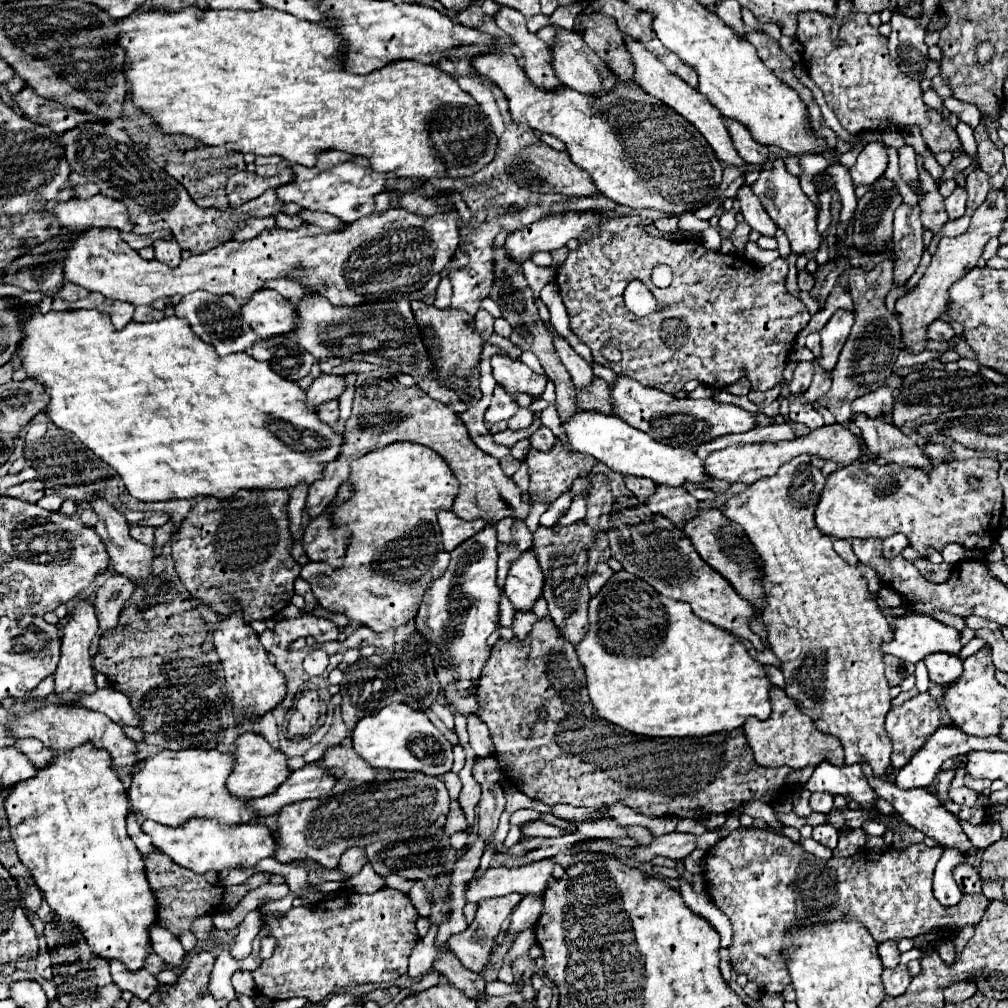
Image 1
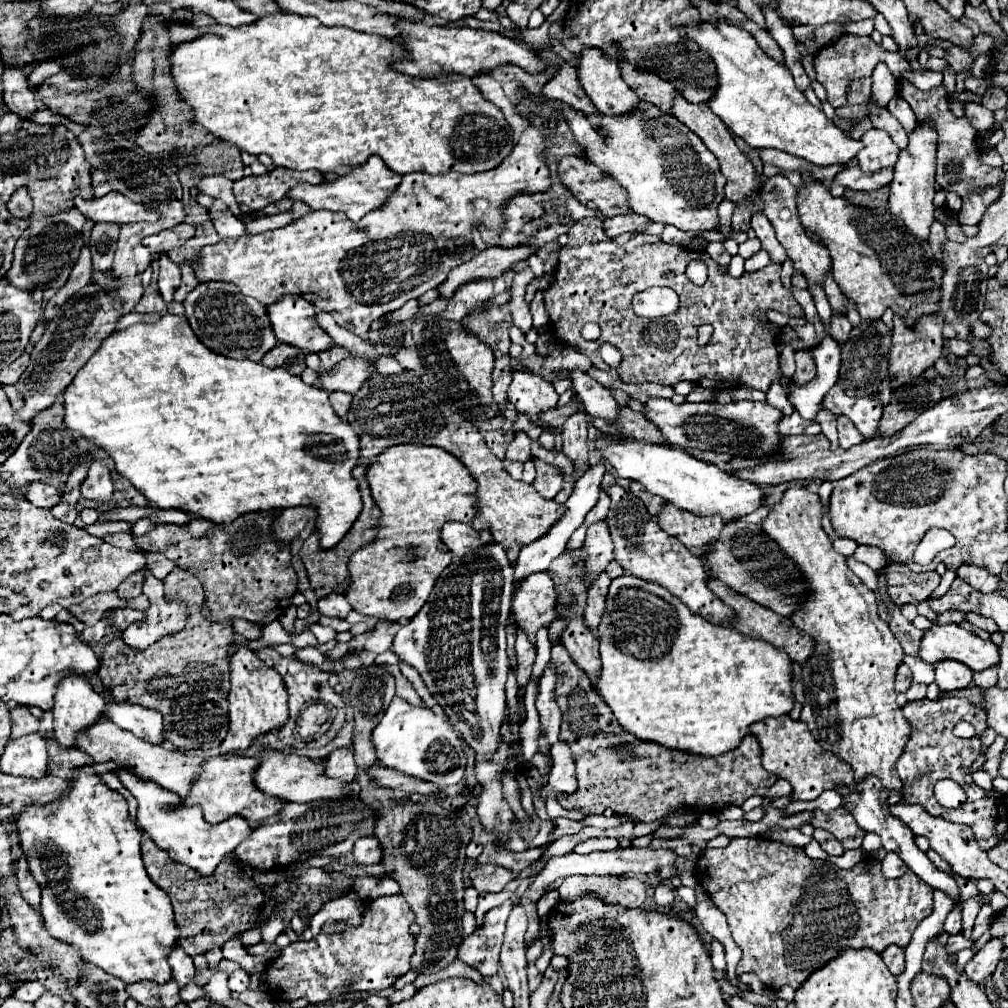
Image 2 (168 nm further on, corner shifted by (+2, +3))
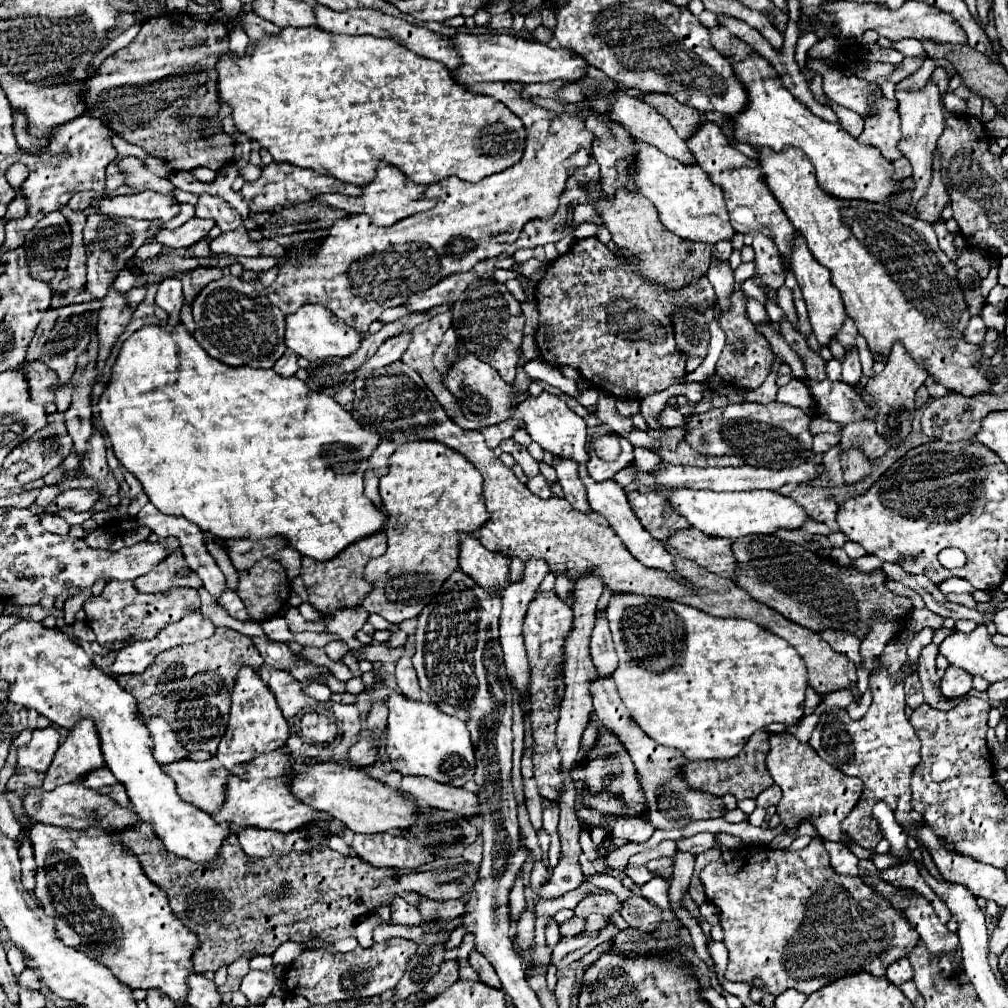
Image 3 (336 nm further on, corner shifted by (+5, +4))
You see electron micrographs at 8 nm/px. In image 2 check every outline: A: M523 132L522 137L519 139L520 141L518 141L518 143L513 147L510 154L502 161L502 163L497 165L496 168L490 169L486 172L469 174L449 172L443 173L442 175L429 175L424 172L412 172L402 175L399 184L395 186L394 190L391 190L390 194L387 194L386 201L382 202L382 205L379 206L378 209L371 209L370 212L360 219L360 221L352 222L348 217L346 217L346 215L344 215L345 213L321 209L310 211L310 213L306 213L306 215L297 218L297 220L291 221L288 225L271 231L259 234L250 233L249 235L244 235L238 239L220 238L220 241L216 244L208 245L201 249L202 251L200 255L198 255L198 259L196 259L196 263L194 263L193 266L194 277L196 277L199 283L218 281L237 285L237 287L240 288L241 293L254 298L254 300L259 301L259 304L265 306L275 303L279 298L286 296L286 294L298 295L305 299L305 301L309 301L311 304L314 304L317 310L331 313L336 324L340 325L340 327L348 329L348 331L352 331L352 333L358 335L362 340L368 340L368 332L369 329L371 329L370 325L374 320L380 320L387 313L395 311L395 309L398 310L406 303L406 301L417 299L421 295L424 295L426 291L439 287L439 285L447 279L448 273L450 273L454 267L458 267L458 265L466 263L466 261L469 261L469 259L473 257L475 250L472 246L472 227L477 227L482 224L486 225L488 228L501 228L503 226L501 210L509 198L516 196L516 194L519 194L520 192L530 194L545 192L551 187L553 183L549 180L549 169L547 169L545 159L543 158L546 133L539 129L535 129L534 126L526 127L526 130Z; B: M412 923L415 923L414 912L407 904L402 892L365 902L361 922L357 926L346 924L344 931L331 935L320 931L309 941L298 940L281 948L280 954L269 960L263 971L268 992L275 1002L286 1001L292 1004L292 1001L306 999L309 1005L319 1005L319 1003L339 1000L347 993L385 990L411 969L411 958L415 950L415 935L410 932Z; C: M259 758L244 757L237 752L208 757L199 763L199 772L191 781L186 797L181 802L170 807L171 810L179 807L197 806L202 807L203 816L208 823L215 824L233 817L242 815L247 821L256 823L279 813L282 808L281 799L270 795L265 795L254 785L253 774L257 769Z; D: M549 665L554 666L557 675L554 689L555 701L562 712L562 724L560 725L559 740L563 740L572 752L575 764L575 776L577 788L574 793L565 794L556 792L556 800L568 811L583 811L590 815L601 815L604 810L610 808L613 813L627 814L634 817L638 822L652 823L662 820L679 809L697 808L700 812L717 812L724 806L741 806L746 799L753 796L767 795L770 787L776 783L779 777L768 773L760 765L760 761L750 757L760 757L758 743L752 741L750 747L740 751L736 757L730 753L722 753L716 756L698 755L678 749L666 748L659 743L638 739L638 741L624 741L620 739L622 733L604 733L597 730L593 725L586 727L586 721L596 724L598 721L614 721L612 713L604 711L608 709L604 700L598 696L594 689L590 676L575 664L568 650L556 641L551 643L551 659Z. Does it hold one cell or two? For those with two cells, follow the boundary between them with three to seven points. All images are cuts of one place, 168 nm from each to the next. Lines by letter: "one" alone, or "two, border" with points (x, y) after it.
A: one
B: one
C: one
D: one

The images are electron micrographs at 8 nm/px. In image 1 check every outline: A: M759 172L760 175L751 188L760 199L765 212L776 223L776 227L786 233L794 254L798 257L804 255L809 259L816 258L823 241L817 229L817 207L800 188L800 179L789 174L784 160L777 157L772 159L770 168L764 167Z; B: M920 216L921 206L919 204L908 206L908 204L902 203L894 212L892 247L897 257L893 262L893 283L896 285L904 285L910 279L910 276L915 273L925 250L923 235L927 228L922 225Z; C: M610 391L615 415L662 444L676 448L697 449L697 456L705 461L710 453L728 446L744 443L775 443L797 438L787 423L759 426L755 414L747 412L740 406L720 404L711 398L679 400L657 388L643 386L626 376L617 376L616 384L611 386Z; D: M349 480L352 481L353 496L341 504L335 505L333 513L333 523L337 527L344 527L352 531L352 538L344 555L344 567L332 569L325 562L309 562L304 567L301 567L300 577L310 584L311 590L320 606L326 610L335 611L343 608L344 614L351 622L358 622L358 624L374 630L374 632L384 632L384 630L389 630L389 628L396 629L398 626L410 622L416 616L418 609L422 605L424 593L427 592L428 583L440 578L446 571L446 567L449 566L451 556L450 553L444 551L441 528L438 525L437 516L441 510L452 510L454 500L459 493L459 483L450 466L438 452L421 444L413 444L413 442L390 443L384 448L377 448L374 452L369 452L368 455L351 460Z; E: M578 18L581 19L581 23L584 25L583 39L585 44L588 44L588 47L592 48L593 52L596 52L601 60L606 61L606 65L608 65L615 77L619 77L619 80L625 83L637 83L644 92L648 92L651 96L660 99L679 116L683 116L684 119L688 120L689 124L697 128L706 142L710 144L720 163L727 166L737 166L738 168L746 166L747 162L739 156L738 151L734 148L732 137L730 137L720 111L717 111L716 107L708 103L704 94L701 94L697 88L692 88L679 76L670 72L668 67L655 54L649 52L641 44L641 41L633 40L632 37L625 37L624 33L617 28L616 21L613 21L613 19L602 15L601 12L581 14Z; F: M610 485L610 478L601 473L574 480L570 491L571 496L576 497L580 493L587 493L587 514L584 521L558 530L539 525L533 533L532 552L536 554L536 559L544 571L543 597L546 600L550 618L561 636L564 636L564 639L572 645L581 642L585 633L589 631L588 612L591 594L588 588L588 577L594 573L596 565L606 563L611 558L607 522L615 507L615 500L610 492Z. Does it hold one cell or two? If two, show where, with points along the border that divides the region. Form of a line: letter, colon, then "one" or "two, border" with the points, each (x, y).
A: one
B: one
C: two, border (758, 426), (741, 433), (717, 437), (703, 443), (697, 449)
D: one
E: two, border (625, 37), (624, 46), (632, 61), (632, 76), (635, 81)
F: two, border (584, 521), (595, 531), (606, 531)

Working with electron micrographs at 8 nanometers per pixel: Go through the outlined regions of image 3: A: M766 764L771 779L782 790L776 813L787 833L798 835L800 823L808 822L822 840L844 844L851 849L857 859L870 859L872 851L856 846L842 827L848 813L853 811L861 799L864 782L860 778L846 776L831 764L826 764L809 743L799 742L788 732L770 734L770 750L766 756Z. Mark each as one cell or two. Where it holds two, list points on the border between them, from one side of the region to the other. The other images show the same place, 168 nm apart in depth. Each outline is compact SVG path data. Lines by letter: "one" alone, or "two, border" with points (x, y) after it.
A: one

